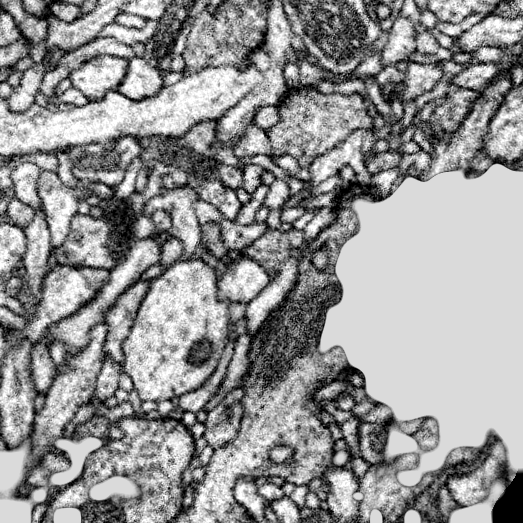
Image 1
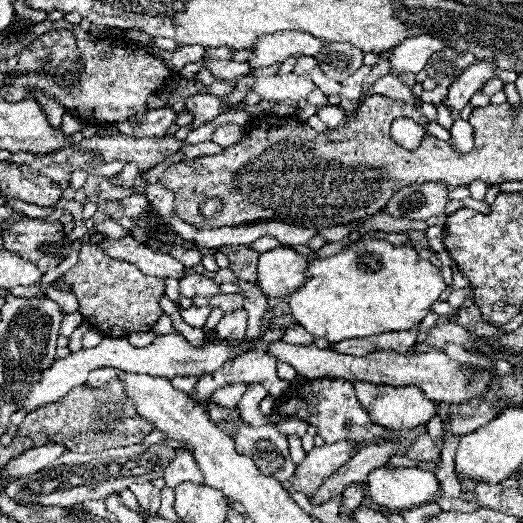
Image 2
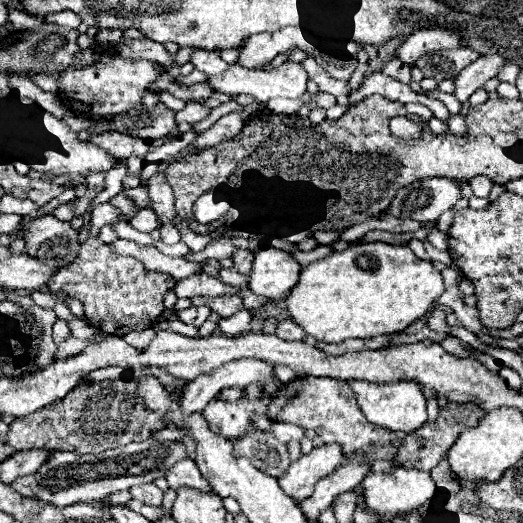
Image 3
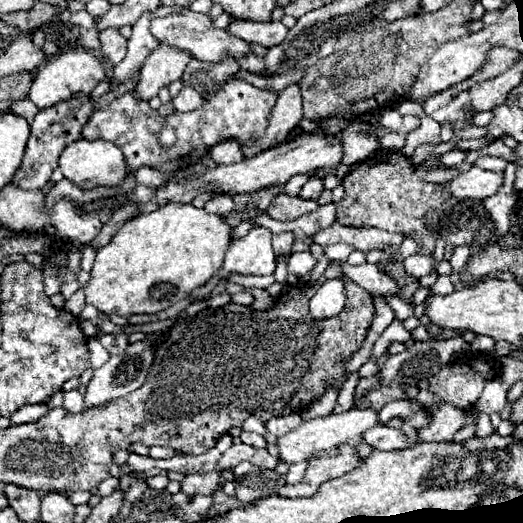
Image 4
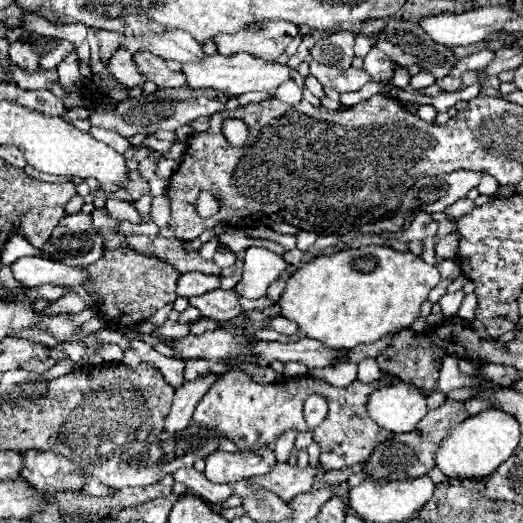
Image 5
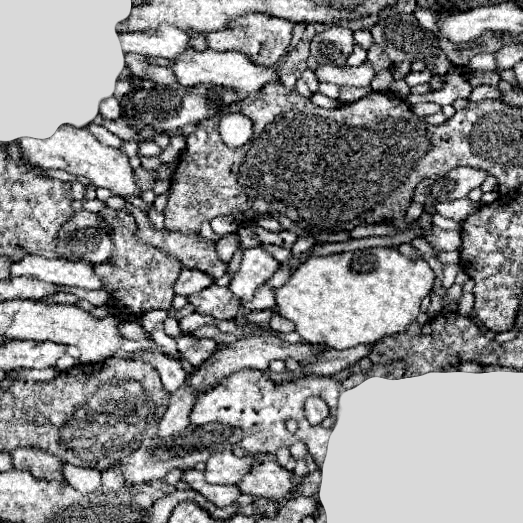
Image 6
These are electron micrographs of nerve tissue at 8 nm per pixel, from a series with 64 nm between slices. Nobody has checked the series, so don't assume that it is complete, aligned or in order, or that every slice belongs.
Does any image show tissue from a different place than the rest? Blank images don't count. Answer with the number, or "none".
none

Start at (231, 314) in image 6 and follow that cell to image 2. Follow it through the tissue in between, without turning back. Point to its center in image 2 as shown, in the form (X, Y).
(228, 303)

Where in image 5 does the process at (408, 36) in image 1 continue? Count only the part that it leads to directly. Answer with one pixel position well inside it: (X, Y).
(37, 270)

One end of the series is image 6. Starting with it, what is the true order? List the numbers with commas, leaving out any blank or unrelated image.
6, 5, 4, 3, 2, 1

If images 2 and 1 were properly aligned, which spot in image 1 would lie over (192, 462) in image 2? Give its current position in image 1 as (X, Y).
(136, 91)

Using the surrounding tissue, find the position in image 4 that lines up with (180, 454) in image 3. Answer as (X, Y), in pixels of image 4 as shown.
(282, 53)

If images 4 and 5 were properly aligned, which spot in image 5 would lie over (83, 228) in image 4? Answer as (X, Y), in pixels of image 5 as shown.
(422, 347)

